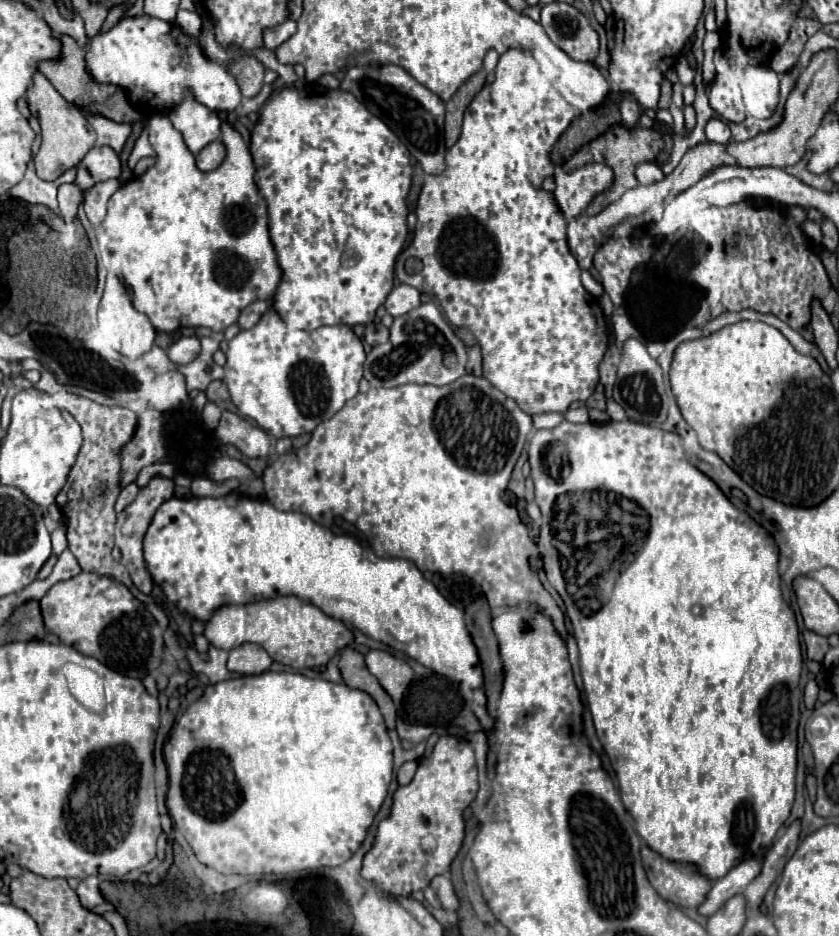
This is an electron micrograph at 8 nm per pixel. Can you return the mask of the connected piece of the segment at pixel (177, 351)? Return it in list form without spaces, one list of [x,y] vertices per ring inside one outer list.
[[[183,336],[167,350],[167,356],[175,364],[189,364],[199,356],[199,340],[195,336]]]

